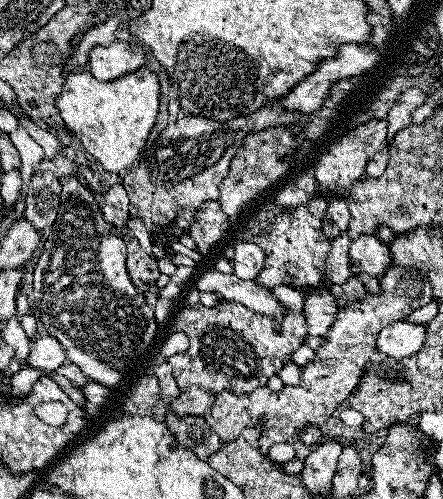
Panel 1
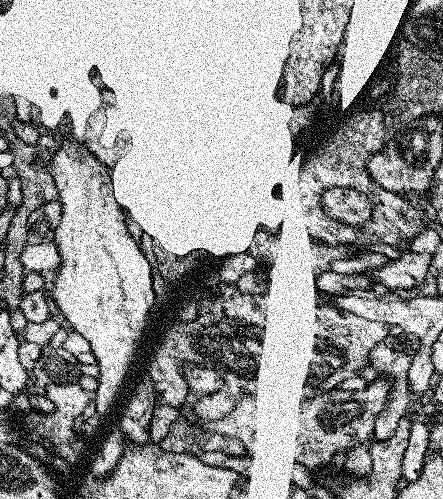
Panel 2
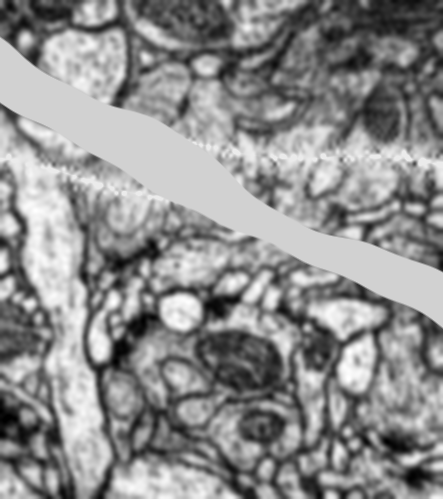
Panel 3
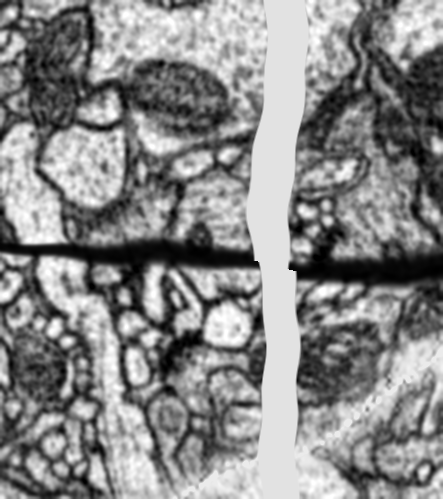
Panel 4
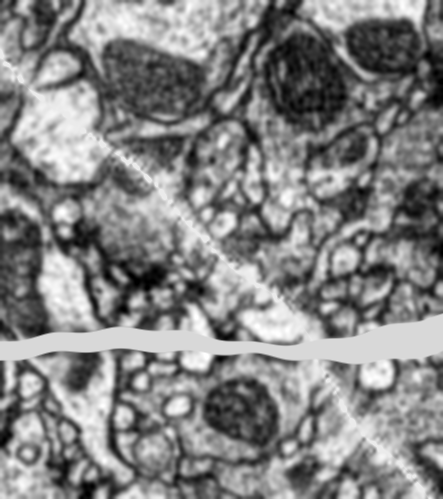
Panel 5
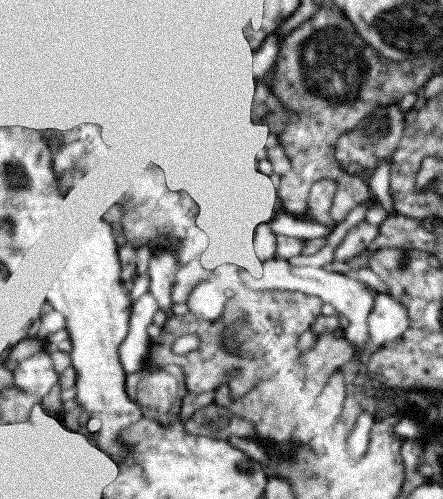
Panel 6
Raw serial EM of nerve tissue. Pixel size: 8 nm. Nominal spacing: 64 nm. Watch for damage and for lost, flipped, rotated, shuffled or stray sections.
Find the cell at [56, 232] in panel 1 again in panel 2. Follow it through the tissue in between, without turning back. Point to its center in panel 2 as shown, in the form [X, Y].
[104, 278]

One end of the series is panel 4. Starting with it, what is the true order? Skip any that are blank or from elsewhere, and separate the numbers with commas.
4, 3, 2, 6, 5, 1

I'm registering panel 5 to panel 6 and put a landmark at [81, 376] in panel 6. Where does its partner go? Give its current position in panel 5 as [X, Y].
[78, 435]

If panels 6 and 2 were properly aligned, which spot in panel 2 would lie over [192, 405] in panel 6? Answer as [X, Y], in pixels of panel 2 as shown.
[165, 417]

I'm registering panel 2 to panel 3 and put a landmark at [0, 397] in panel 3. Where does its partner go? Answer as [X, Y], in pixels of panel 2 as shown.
[63, 426]

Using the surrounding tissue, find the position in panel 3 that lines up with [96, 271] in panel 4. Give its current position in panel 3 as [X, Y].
[84, 257]

